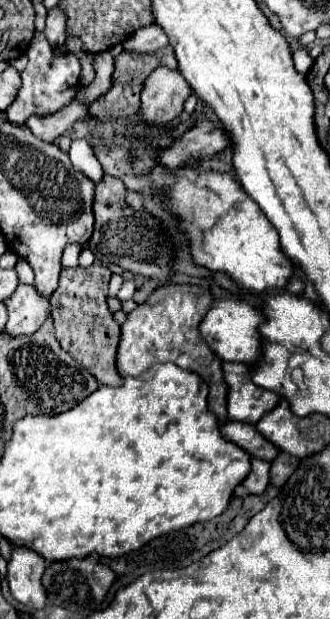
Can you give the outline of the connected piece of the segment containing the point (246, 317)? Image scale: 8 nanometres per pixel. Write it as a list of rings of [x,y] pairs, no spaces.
[[[225,298],[225,300],[215,300],[205,318],[199,324],[201,338],[207,342],[207,346],[223,358],[223,362],[253,362],[257,356],[261,356],[261,336],[257,334],[257,326],[261,324],[263,316],[257,308],[249,306],[243,300],[235,298]]]

